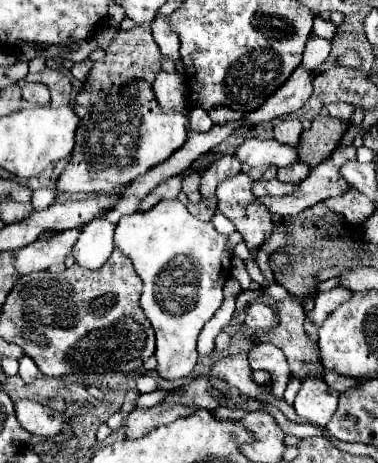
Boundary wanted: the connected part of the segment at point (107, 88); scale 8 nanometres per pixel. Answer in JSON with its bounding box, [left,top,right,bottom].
[76,25,160,105]

